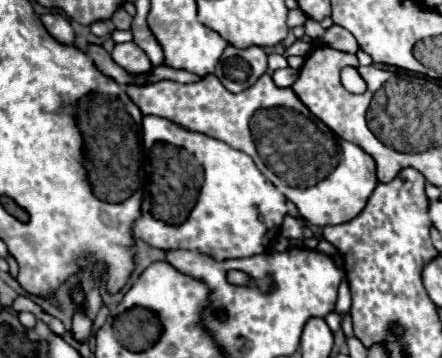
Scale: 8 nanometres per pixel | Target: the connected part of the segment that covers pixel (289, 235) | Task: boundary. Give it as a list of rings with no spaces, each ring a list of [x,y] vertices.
[[[290,215],[285,216],[281,227],[281,235],[288,240],[303,238],[303,223]]]

